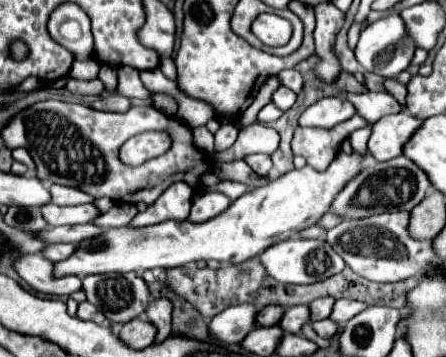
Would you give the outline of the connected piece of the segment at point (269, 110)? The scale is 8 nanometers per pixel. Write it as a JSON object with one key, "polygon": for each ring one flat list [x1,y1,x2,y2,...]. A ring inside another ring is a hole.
{"polygon":[[270,102,259,111,257,120,259,122,272,122,279,119,282,114,283,111]]}

